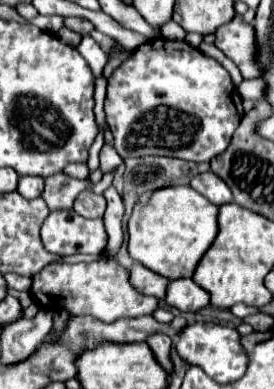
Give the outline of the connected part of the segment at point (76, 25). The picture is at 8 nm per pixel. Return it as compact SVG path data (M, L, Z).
M65 18L63 26L77 32L77 34L89 34L93 30L93 24L85 18Z

